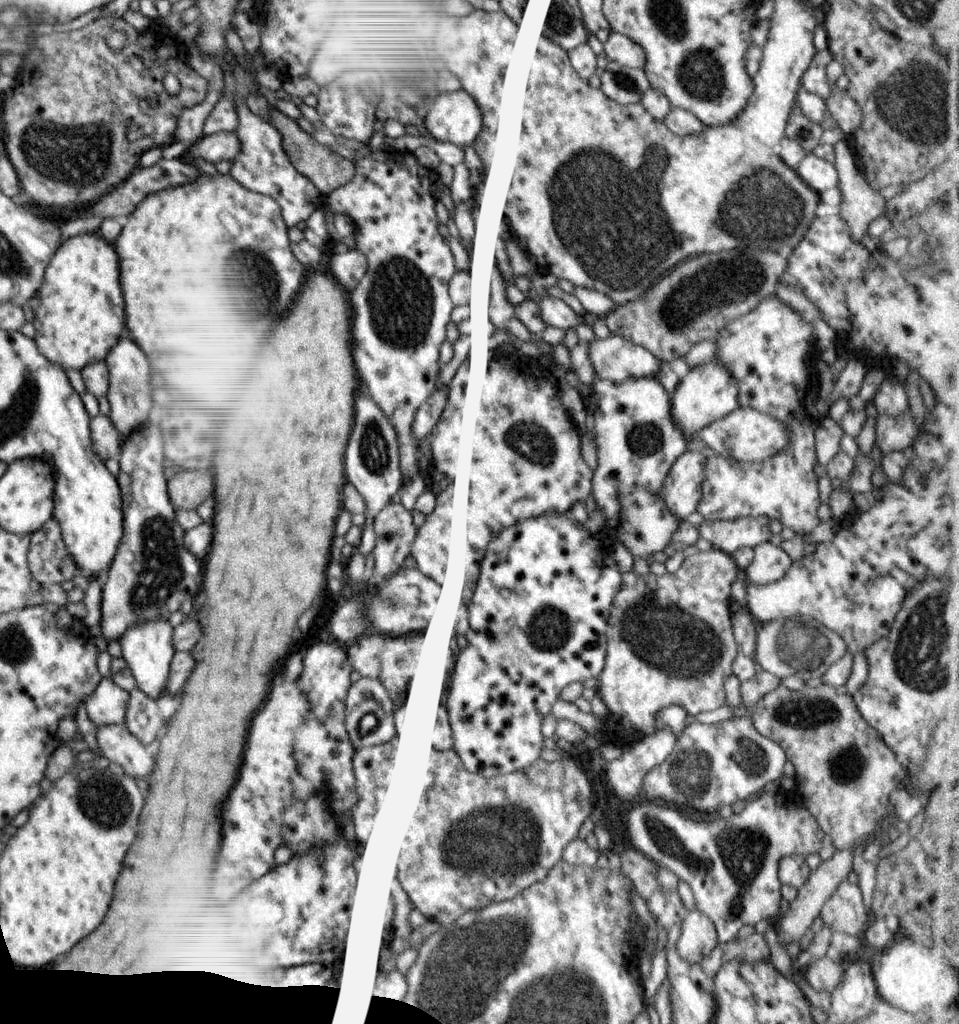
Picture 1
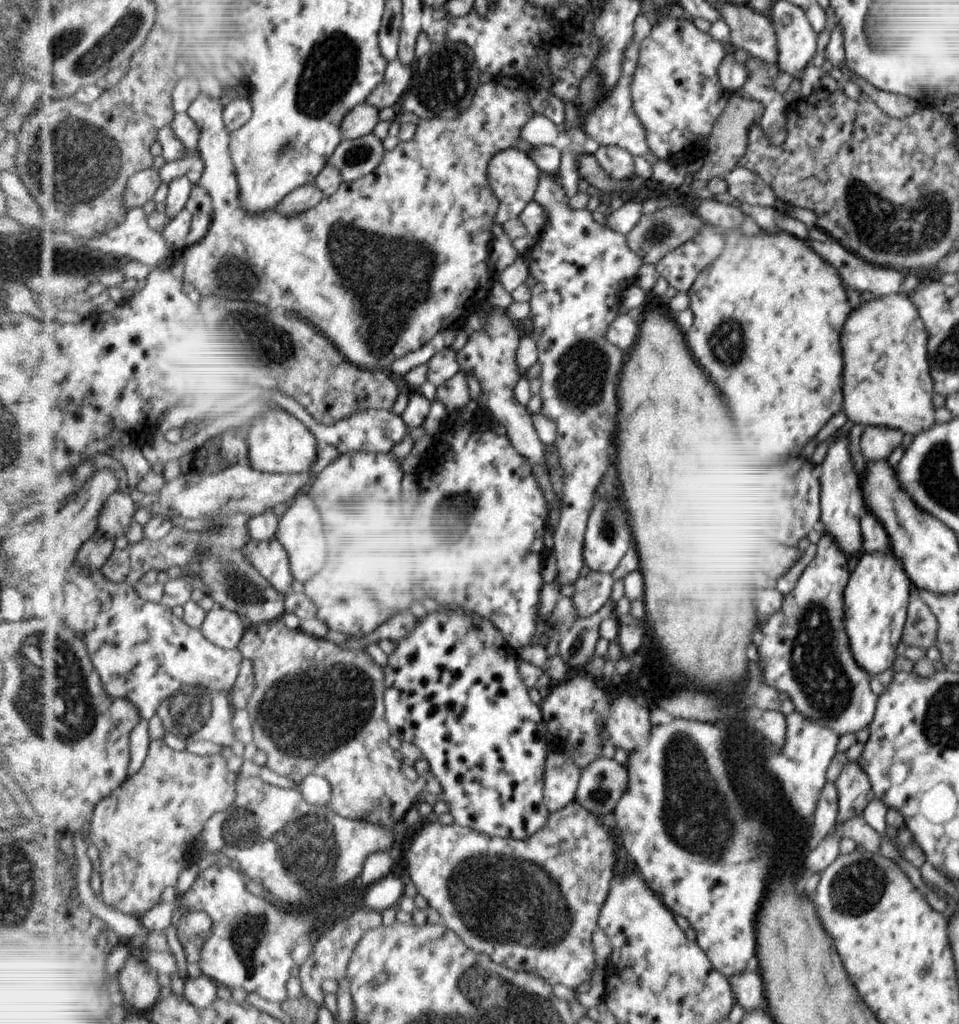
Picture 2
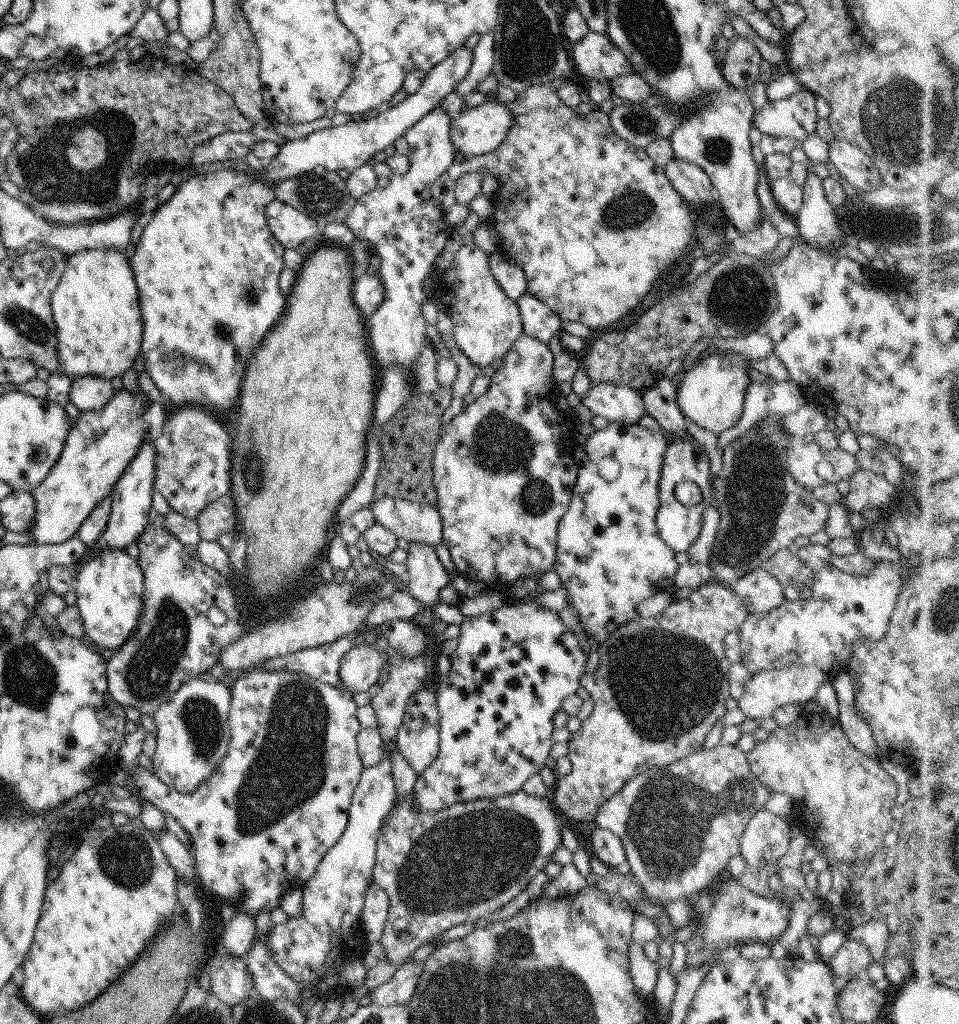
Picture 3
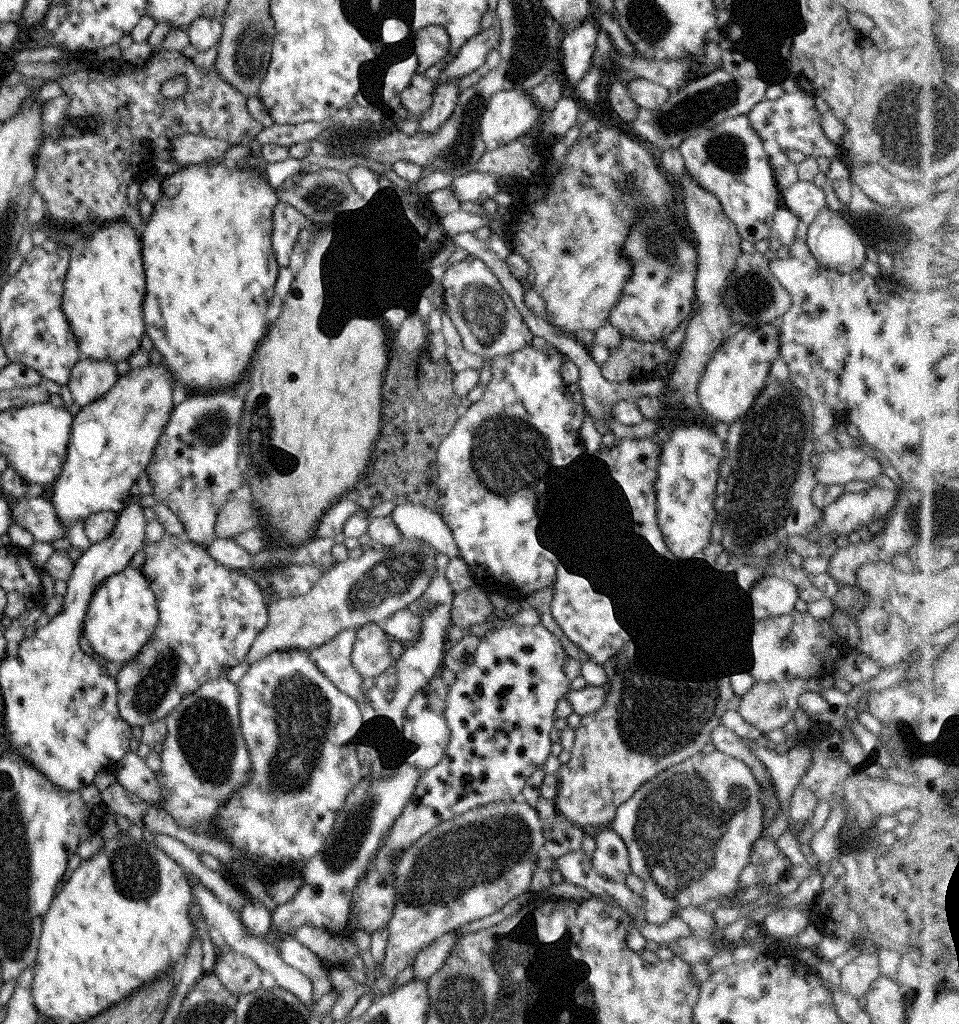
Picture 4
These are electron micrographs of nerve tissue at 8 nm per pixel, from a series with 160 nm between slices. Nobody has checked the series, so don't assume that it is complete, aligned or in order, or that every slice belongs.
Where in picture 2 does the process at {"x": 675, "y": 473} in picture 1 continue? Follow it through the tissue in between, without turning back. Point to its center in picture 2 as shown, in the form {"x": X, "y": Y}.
{"x": 300, "y": 530}

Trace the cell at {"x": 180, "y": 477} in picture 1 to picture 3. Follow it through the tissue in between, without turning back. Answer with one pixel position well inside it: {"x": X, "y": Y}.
{"x": 218, "y": 518}

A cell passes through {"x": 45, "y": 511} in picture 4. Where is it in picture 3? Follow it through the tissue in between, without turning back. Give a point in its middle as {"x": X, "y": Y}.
{"x": 17, "y": 511}

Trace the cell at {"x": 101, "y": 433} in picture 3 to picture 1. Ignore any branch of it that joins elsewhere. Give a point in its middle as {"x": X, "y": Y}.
{"x": 24, "y": 500}

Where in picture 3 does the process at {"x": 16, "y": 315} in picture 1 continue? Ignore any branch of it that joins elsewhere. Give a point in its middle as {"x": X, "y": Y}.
{"x": 4, "y": 372}

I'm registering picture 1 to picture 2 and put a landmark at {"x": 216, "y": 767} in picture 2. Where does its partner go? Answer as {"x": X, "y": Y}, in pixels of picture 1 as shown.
{"x": 784, "y": 707}

